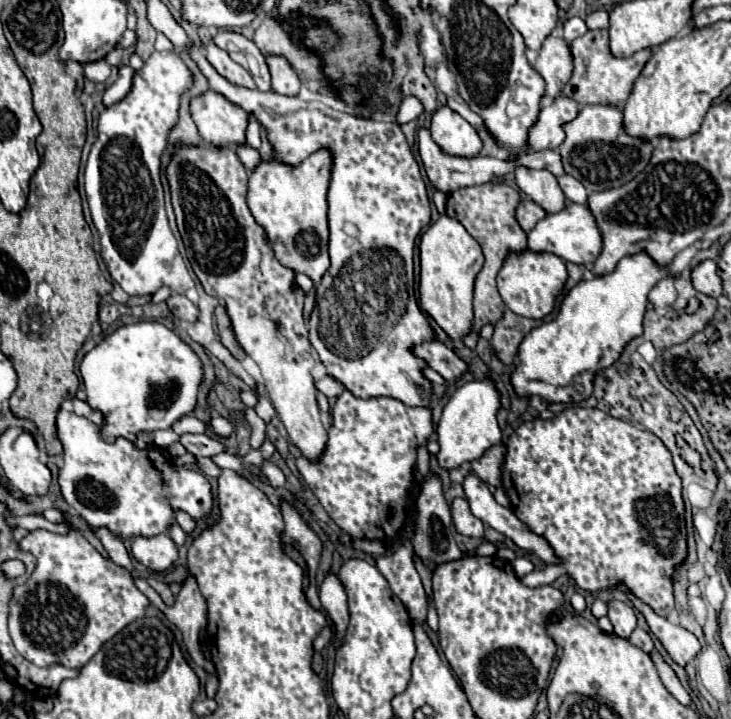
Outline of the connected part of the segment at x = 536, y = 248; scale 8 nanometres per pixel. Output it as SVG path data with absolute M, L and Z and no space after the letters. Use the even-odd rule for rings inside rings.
M565 204L563 210L553 212L549 216L545 216L541 222L537 222L537 226L527 234L527 244L533 252L553 252L559 258L563 258L565 262L573 262L573 264L589 264L595 262L597 256L601 254L601 234L599 234L599 226L595 226L595 216L591 214L587 204Z

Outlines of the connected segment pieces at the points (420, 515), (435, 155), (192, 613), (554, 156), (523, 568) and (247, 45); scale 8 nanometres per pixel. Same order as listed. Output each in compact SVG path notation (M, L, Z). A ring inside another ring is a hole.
M429 474L423 478L421 482L421 490L415 498L415 534L411 538L413 550L415 554L421 556L421 560L427 564L429 560L433 560L435 564L445 564L451 560L457 560L463 556L463 552L457 548L455 538L453 538L453 524L451 524L451 510L445 502L443 496L443 482L437 474Z
M419 128L417 132L417 144L419 144L419 154L423 160L423 168L427 172L427 178L431 182L431 186L435 190L441 190L443 194L455 192L459 188L467 188L467 186L475 186L475 184L485 184L491 182L493 178L499 178L507 172L513 172L515 162L509 160L497 160L497 158L483 158L483 156L475 156L475 158L457 158L457 156L449 156L445 152L441 152L441 148L431 140L431 132L429 128Z
M189 576L183 582L181 592L175 598L173 606L165 606L163 600L161 600L161 596L149 586L146 580L135 578L135 584L147 596L150 603L155 608L159 608L165 614L165 618L181 630L183 642L187 646L187 652L189 652L191 660L195 664L203 666L203 669L208 674L216 675L214 664L208 658L206 659L203 652L201 652L199 633L207 626L207 604L205 604L205 598L199 592L199 586L197 586L195 578Z
M539 150L539 152L531 152L531 154L523 154L517 164L523 164L527 168L547 168L551 170L555 176L563 176L563 162L559 158L557 150Z
M517 558L515 562L513 562L513 570L515 570L515 574L519 576L519 578L523 578L525 574L529 574L529 572L533 572L533 562L531 560L527 560L527 558Z
M217 32L213 40L219 48L223 48L237 64L241 64L251 74L251 78L255 80L261 92L271 90L269 66L265 62L265 56L261 54L261 50L255 46L253 40L241 34L235 34L235 32Z

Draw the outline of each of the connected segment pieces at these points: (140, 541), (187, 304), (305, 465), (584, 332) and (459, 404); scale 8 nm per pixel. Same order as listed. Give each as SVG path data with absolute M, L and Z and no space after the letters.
M159 534L155 538L135 538L131 542L131 552L153 572L165 572L177 560L177 544L167 534Z
M171 294L167 298L167 306L175 318L185 320L185 322L195 322L199 316L199 308L183 294Z
M345 390L335 408L331 410L333 424L329 428L329 442L319 458L319 464L309 462L307 458L297 458L297 468L311 488L311 492L319 498L321 506L333 518L333 522L351 534L353 538L381 540L389 544L401 530L405 522L407 498L413 480L413 468L417 458L417 448L427 440L433 432L433 414L425 406L407 406L395 398L355 398L349 390Z
M639 252L633 256L623 256L611 274L577 282L563 298L559 306L559 314L551 322L545 322L539 328L535 328L521 342L519 366L511 376L515 392L519 396L539 394L545 402L561 402L561 404L577 404L589 398L593 392L595 374L607 366L613 366L613 362L619 360L625 344L643 334L641 322L643 322L645 306L649 302L647 298L649 290L669 274L671 274L669 266L659 266L647 252Z
M485 376L481 380L471 380L459 386L449 402L443 408L443 416L437 424L437 434L439 434L439 454L437 462L441 468L453 470L463 462L471 462L479 458L487 448L495 444L503 444L501 430L497 426L497 410L501 408L501 394L495 386L495 382Z

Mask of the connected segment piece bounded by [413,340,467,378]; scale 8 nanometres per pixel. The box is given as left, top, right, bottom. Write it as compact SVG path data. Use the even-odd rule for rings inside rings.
M421 342L419 346L415 346L413 354L417 358L423 358L423 362L427 362L429 368L433 368L435 372L439 372L441 376L455 376L459 378L465 370L467 364L463 360L459 360L445 344L441 342Z

